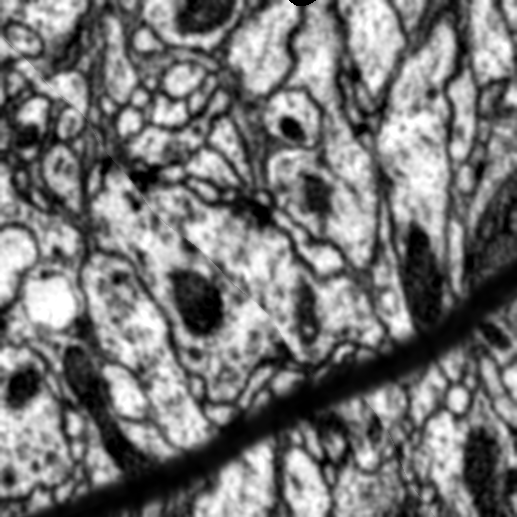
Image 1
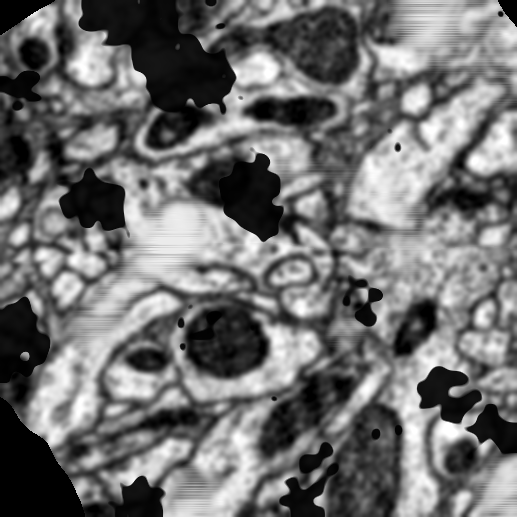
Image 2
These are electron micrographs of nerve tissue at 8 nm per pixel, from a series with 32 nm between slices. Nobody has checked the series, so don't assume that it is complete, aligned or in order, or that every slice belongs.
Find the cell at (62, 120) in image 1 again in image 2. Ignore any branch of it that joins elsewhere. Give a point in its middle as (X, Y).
(36, 174)

